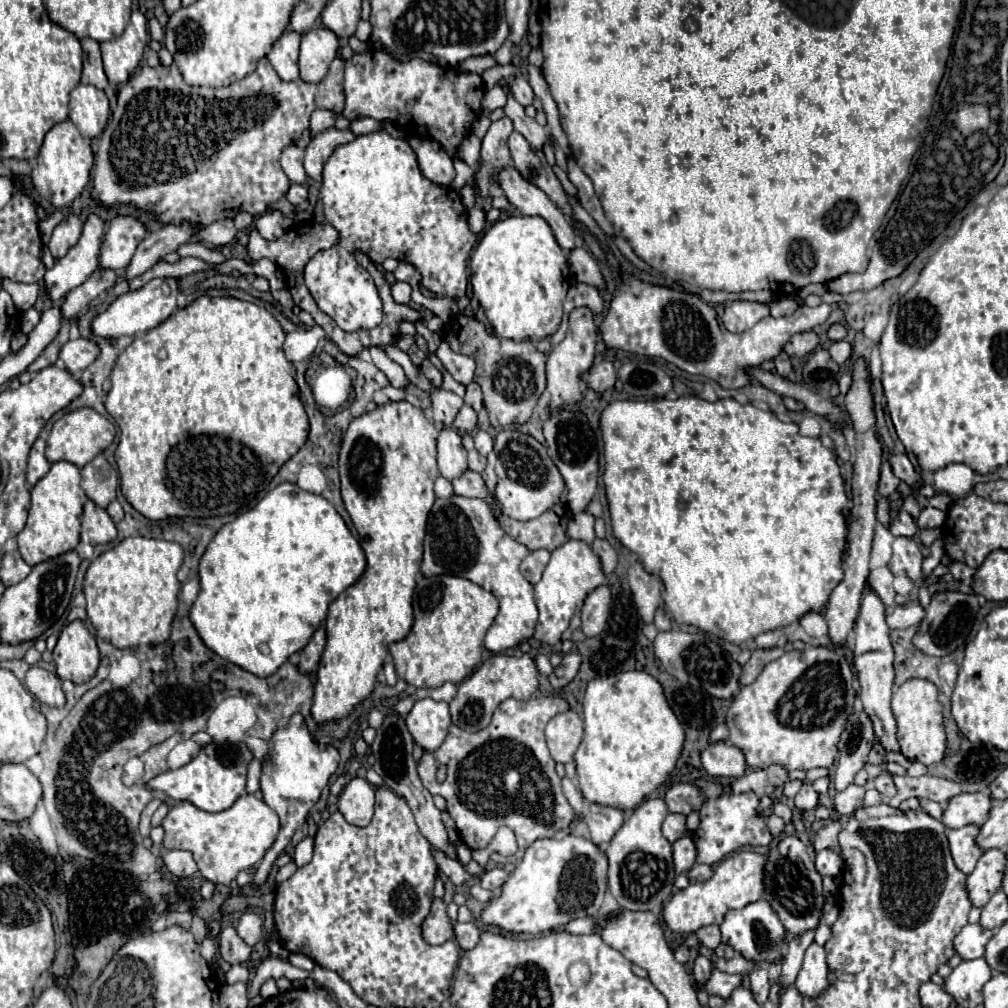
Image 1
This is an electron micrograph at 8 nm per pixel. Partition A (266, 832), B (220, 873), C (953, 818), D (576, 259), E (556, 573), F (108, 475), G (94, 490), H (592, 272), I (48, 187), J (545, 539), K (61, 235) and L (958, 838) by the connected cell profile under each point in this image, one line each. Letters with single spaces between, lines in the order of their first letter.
A B
C
D H
E
F G
I
J
K
L

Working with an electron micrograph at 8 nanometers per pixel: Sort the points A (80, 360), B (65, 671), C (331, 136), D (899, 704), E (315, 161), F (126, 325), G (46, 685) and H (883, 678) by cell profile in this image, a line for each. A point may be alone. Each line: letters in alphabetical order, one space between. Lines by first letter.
A
B
C E
D
F
G
H

